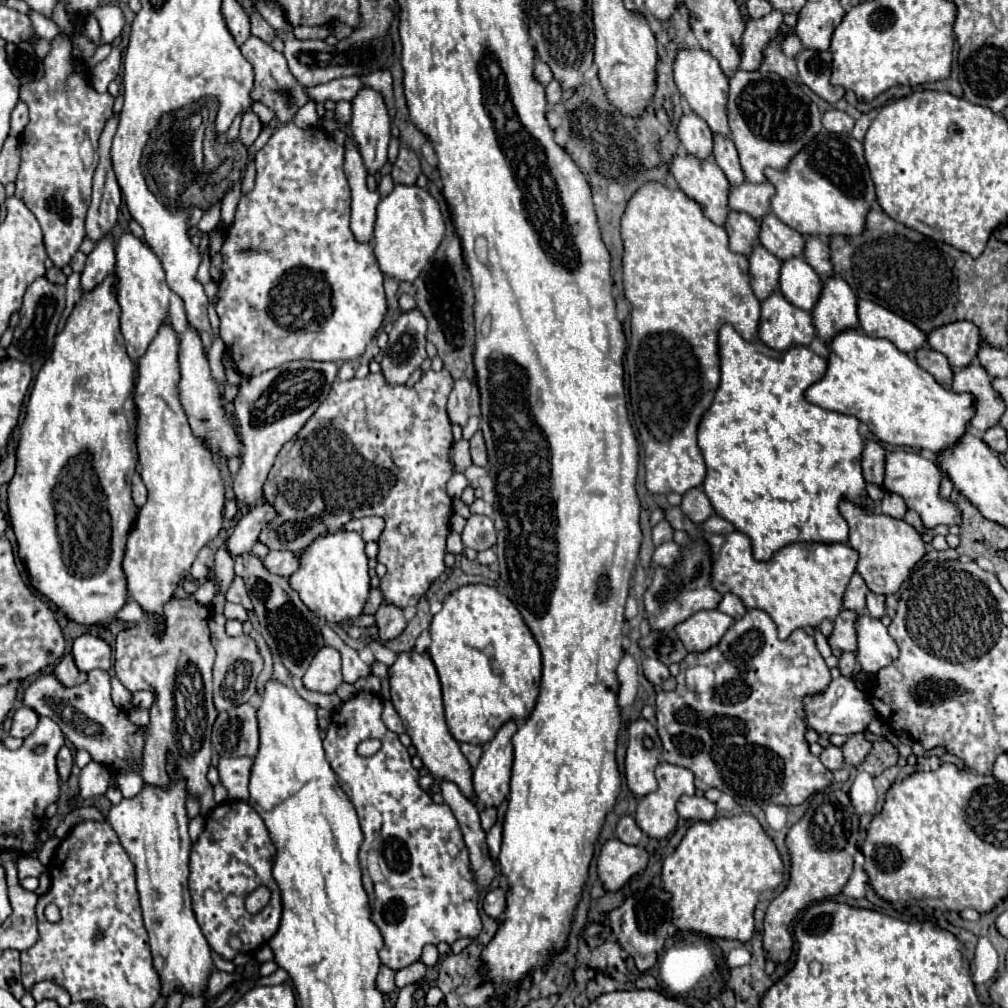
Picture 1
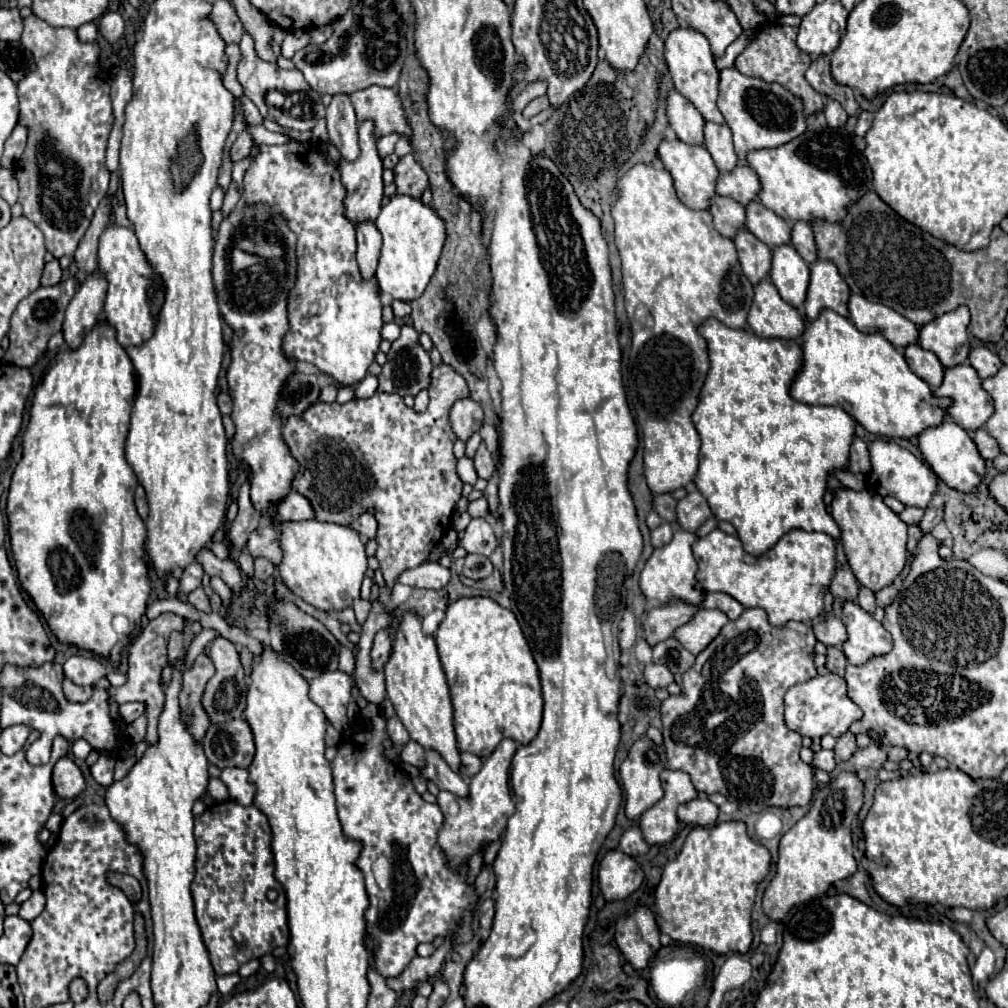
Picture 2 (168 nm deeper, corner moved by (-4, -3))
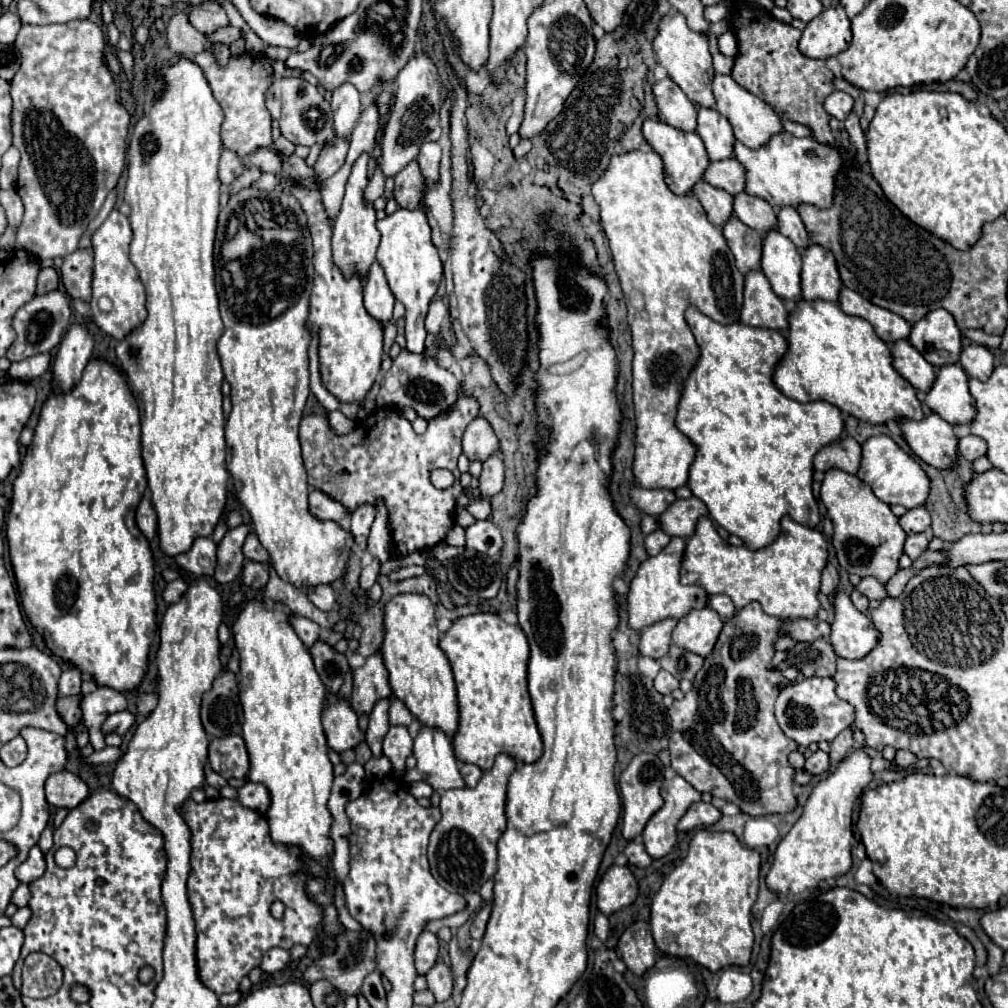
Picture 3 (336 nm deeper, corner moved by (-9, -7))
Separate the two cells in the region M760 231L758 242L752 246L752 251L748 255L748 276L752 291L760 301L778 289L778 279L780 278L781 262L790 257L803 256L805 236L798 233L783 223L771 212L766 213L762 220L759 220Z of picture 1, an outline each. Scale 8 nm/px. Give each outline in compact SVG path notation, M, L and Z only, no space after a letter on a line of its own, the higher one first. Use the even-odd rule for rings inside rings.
M771 212L759 220L758 242L784 262L790 257L803 256L805 236L783 223Z
M759 242L752 246L748 259L748 276L752 291L760 301L778 289L781 260L767 251Z

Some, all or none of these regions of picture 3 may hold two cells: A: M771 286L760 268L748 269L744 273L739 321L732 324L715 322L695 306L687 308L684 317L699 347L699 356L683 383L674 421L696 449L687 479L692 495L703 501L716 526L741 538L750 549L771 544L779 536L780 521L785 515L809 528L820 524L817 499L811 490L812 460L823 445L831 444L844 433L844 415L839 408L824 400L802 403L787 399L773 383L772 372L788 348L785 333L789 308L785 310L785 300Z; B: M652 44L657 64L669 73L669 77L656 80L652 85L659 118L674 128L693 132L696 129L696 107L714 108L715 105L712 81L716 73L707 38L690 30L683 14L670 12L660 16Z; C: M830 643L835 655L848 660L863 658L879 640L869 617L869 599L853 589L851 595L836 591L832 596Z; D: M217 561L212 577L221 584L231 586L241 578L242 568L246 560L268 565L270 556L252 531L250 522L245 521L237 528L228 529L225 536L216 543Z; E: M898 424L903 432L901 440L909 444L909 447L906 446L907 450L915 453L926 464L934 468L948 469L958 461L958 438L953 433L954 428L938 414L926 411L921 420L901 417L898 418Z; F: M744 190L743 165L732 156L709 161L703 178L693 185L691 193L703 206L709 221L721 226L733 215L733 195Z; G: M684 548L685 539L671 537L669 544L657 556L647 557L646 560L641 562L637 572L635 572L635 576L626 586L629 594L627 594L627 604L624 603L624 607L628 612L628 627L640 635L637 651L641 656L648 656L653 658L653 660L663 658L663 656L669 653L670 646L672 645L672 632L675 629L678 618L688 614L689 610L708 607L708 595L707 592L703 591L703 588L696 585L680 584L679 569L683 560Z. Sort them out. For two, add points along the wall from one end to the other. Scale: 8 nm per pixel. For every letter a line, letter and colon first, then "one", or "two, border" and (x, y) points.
A: two, border (739, 321), (747, 325), (769, 327), (785, 332)
B: two, border (670, 76), (670, 79), (696, 106)
C: two, border (850, 596), (850, 601), (860, 611), (868, 614)
D: two, border (251, 530), (242, 543), (241, 551), (246, 559)
E: one
F: two, border (702, 179), (724, 189), (732, 195)
G: two, border (677, 619), (675, 617), (665, 617), (651, 625), (647, 625), (639, 634)

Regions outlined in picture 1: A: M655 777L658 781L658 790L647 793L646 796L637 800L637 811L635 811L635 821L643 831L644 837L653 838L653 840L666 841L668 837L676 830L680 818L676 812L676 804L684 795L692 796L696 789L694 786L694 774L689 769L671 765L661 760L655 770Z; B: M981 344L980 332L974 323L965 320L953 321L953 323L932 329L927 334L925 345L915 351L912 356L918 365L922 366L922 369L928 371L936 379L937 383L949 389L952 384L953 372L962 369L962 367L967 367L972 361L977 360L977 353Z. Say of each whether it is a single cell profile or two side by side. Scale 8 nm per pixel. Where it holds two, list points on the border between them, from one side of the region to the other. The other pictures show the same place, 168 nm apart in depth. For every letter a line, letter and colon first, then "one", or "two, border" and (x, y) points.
A: one
B: two, border (925, 343), (938, 350), (954, 370)

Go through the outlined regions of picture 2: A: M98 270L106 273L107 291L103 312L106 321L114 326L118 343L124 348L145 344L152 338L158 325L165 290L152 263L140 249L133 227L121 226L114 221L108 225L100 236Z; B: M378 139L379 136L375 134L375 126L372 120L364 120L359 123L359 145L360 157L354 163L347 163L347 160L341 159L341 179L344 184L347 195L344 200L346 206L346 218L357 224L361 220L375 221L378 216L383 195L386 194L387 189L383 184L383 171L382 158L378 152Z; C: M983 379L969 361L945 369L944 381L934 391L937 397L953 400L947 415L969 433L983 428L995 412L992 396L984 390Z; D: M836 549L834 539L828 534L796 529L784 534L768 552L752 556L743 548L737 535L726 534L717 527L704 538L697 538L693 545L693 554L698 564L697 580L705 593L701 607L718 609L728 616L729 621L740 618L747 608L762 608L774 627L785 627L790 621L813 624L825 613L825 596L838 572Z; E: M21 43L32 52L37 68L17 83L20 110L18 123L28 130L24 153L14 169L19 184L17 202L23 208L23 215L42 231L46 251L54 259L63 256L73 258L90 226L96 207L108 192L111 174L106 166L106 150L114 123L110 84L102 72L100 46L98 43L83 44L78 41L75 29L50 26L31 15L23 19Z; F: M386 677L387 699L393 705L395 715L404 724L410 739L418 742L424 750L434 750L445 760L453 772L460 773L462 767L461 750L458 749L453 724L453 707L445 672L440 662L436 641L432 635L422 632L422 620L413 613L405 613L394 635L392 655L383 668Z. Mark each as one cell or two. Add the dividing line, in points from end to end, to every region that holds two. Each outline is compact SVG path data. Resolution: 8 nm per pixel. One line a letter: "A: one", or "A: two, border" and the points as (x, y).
A: one
B: one
C: one
D: two, border (705, 593), (714, 591), (727, 593), (745, 608)
E: one
F: one

